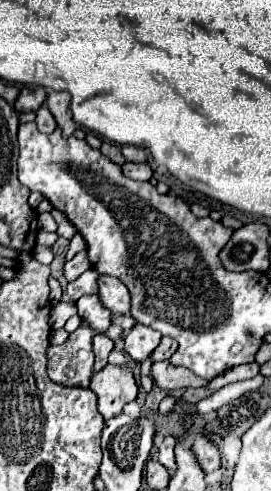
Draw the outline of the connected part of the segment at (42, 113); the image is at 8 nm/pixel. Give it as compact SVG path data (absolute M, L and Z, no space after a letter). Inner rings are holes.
M42 104L40 110L36 112L36 124L38 124L38 130L44 132L44 134L50 134L50 132L56 130L56 120L50 114L50 110L48 110L46 104Z

